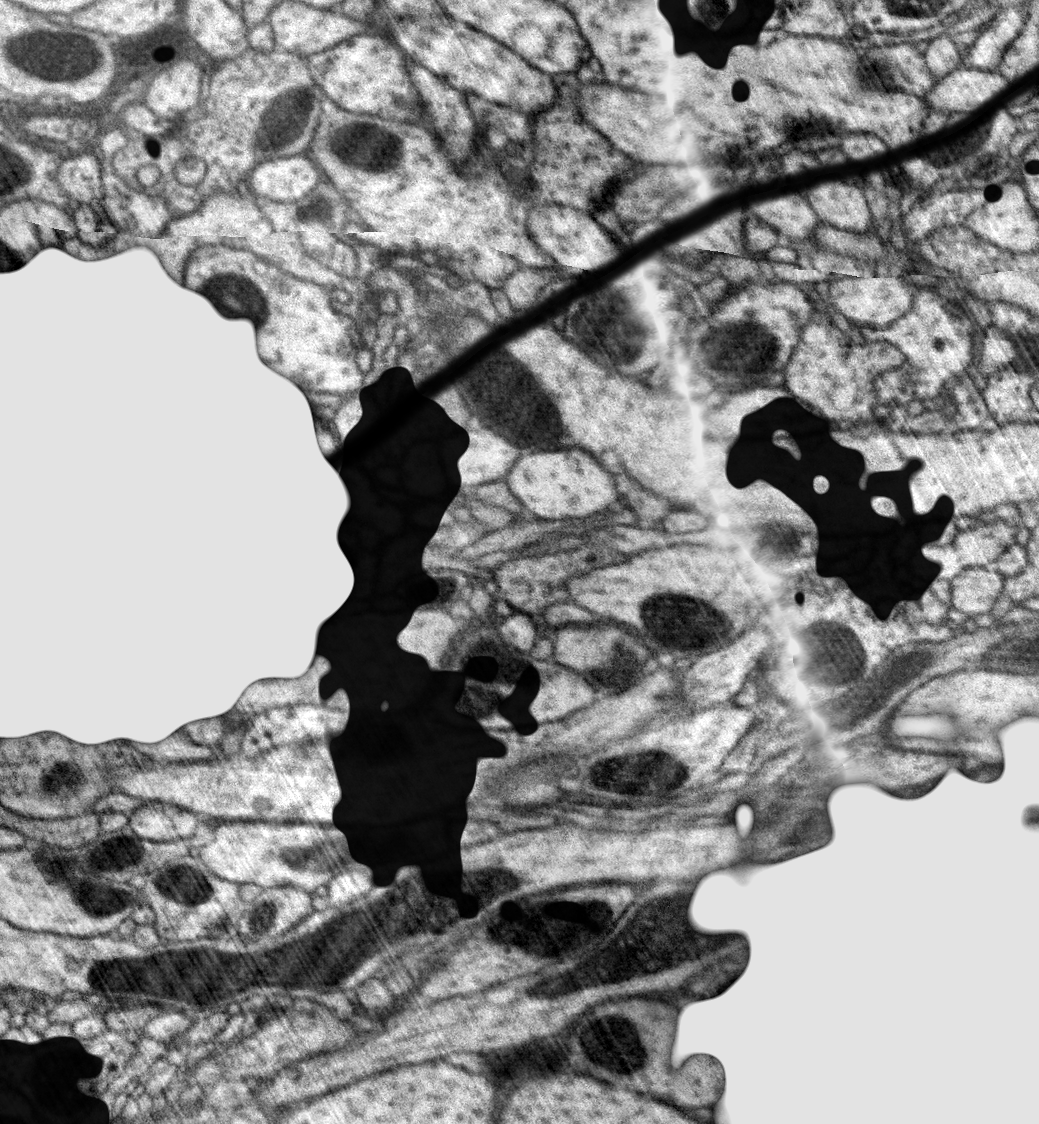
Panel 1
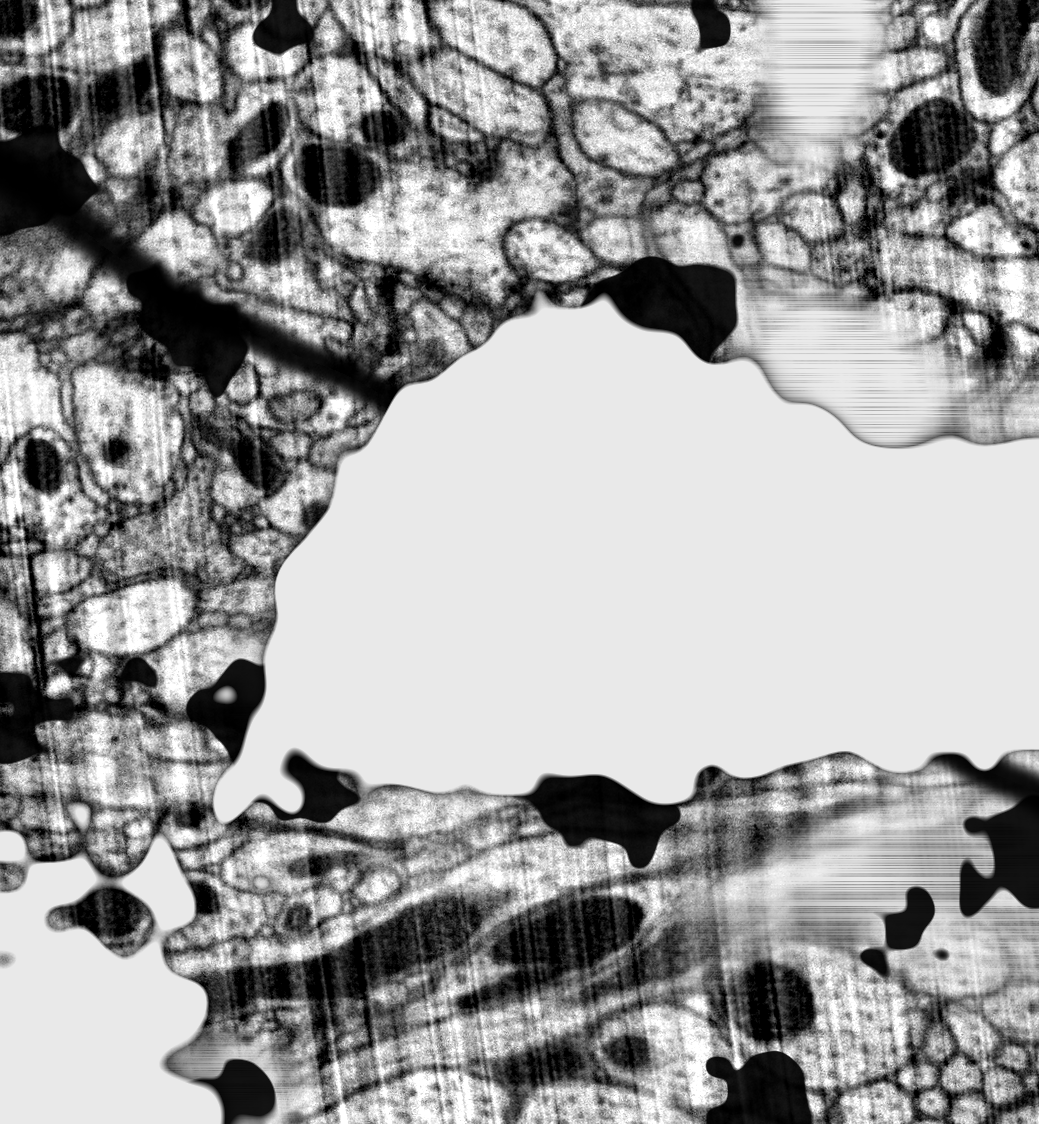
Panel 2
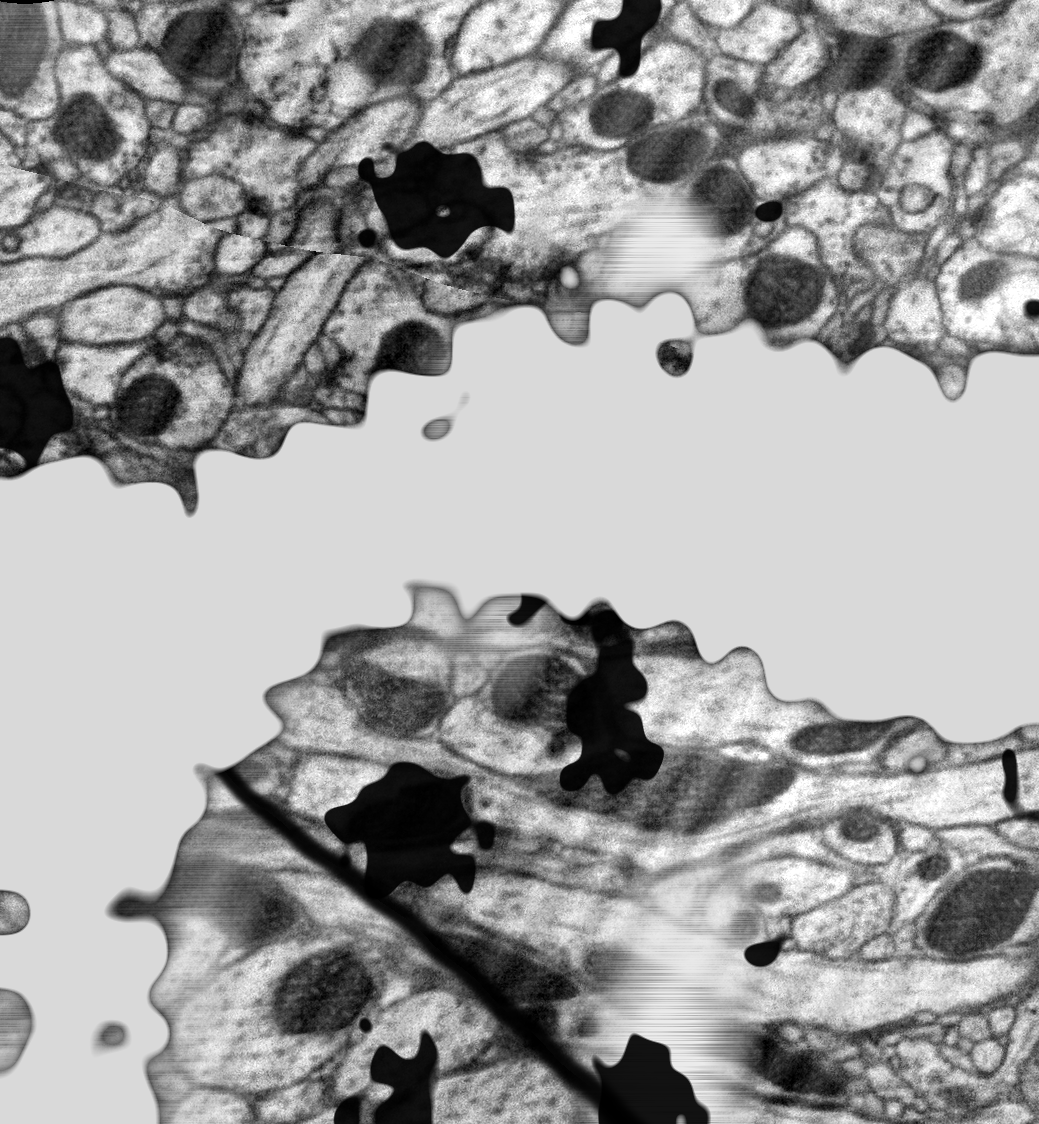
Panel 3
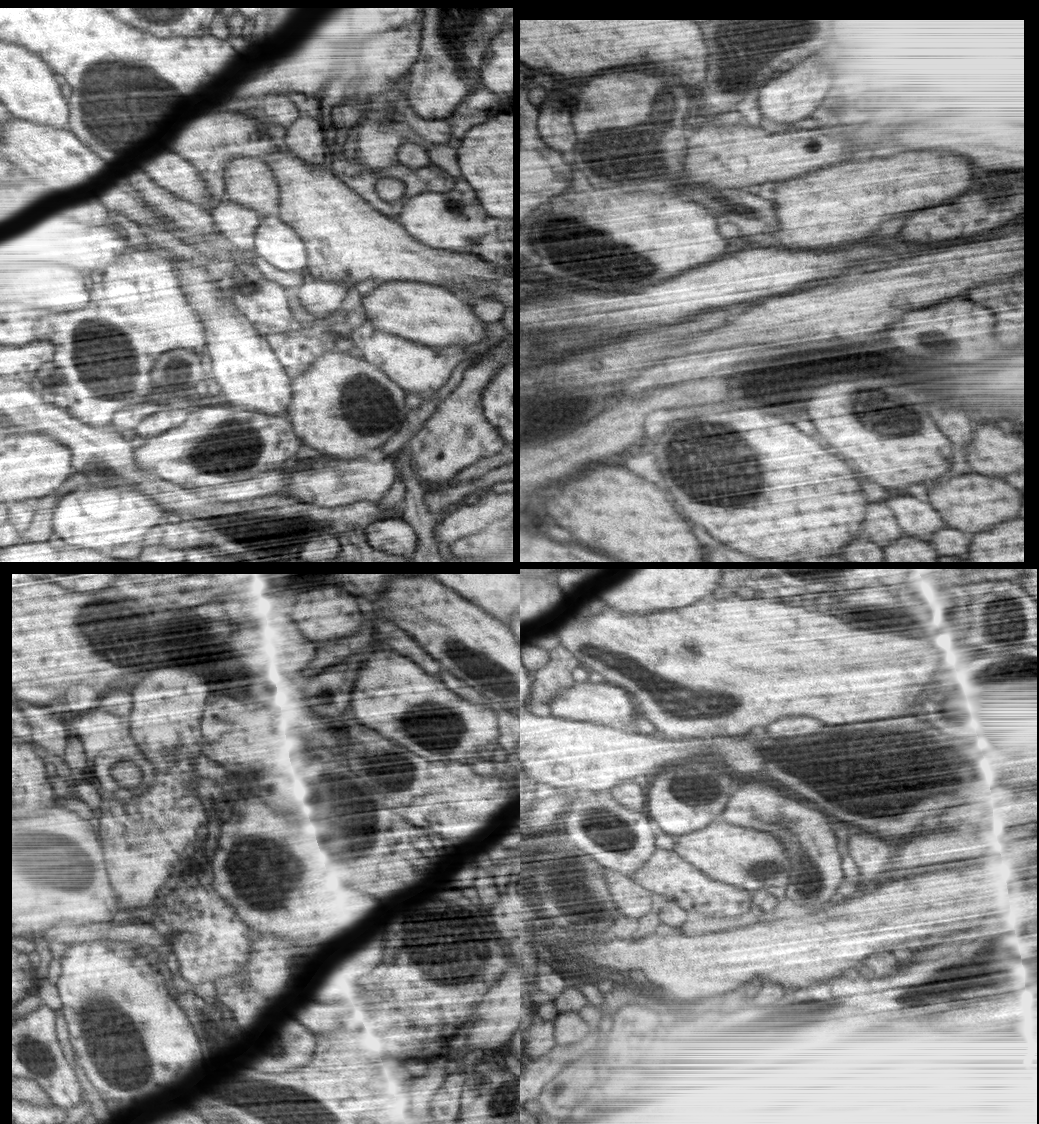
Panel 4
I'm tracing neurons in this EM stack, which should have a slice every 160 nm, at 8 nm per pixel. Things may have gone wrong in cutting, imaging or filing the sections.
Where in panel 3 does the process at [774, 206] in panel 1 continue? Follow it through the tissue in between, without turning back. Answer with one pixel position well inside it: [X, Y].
[240, 252]

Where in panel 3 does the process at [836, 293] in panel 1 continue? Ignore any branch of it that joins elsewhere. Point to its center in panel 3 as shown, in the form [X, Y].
[109, 316]

